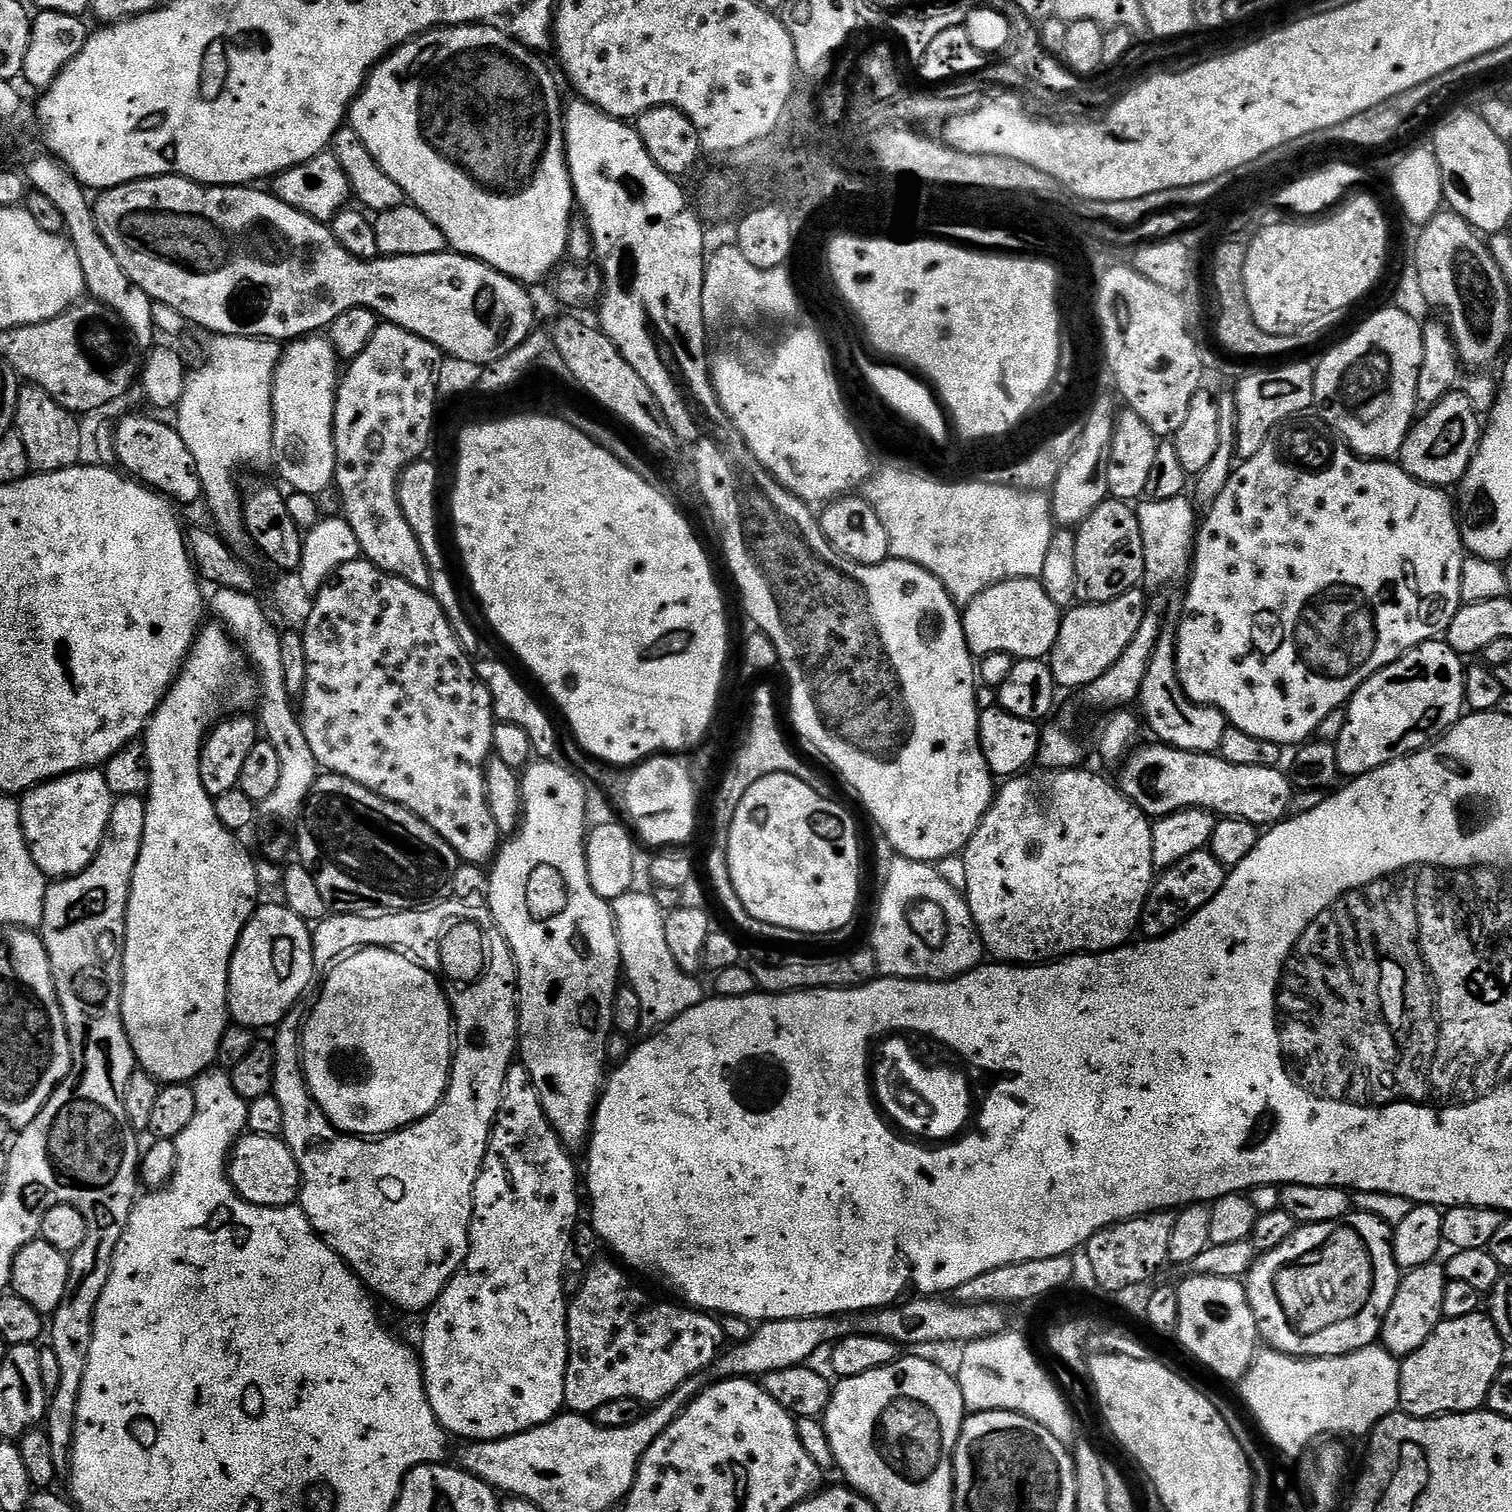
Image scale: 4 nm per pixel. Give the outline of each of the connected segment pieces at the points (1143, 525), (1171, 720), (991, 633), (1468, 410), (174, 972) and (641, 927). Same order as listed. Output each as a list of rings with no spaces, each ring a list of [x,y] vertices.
[[[1188,498],[1145,499],[1136,508],[1138,526],[1142,530],[1145,585],[1152,588],[1168,588],[1171,584],[1183,585],[1189,579],[1198,531],[1198,515]]]
[[[1162,631],[1157,645],[1154,646],[1153,656],[1146,668],[1146,676],[1142,679],[1139,706],[1139,715],[1147,731],[1149,728],[1159,743],[1187,752],[1215,753],[1219,749],[1226,727],[1224,715],[1216,708],[1195,704],[1186,694],[1186,690],[1182,690],[1182,682],[1176,673],[1176,638],[1171,631]]]
[[[1039,579],[1007,580],[998,582],[982,594],[975,596],[963,609],[962,619],[968,649],[973,657],[983,658],[990,654],[1010,654],[1016,660],[1042,660],[1052,655],[1052,648],[1058,642],[1062,610],[1050,602],[1050,594],[1040,585]]]
[[[1460,390],[1446,394],[1442,402],[1427,409],[1423,415],[1413,423],[1408,437],[1404,439],[1398,463],[1413,478],[1424,484],[1430,484],[1434,488],[1451,489],[1451,484],[1452,487],[1459,485],[1470,466],[1476,447],[1480,445],[1481,417],[1474,410],[1470,398]]]
[[[205,623],[201,627],[196,641],[192,644],[192,651],[188,653],[188,659],[184,661],[184,667],[180,669],[180,675],[168,687],[166,695],[160,699],[160,704],[156,707],[156,713],[148,719],[148,724],[144,727],[142,733],[142,743],[146,750],[148,769],[150,770],[150,782],[144,800],[146,830],[142,834],[142,850],[138,854],[138,866],[134,866],[130,898],[128,899],[128,917],[126,918],[126,934],[124,935],[124,989],[120,999],[120,1013],[124,1019],[124,1033],[128,1035],[132,1052],[136,1055],[137,1065],[143,1071],[151,1074],[161,1085],[192,1082],[201,1072],[209,1071],[217,1063],[220,1055],[222,1034],[230,1027],[228,967],[232,961],[238,938],[248,924],[252,913],[258,907],[256,899],[259,898],[260,892],[262,892],[262,885],[257,876],[257,861],[252,861],[251,854],[236,841],[239,840],[237,833],[230,831],[218,822],[213,797],[208,796],[206,786],[202,786],[202,778],[198,774],[198,762],[200,761],[200,751],[204,741],[213,725],[225,714],[243,713],[248,710],[248,707],[251,709],[253,704],[254,680],[250,675],[250,665],[248,660],[245,659],[244,653],[219,623]]]
[[[639,890],[622,894],[622,898],[611,901],[612,917],[616,920],[616,933],[620,947],[620,963],[627,987],[638,994],[642,1002],[641,1029],[652,1034],[663,1029],[664,1025],[705,999],[706,992],[700,989],[699,979],[682,971],[674,962],[666,943],[666,909],[658,906],[655,895]]]

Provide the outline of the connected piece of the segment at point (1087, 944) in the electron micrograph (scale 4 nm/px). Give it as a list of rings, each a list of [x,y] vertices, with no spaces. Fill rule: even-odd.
[[[1079,767],[1068,768],[1064,771],[1053,771],[1051,774],[1040,774],[1036,780],[1036,789],[1024,788],[1020,792],[1020,800],[1012,804],[1013,812],[1008,812],[1008,796],[1004,790],[997,791],[992,799],[992,805],[982,818],[978,830],[970,838],[970,842],[962,853],[964,860],[964,884],[968,909],[980,931],[980,939],[989,957],[1013,966],[1040,966],[1045,962],[1056,962],[1073,954],[1095,954],[1111,952],[1114,948],[1127,945],[1133,939],[1132,931],[1137,931],[1140,915],[1148,897],[1148,891],[1154,883],[1152,867],[1152,825],[1153,821],[1144,815],[1137,804],[1124,795],[1115,783],[1112,784],[1104,776],[1096,772],[1082,772]],[[1016,820],[1025,820],[1028,828],[1016,824]]]

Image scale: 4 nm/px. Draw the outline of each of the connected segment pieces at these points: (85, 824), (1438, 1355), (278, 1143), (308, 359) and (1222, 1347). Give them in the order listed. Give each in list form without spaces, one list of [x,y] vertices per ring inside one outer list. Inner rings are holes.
[[[85,768],[83,772],[71,772],[65,776],[59,776],[57,780],[47,780],[39,784],[37,788],[29,788],[23,793],[19,801],[20,825],[24,831],[24,840],[28,843],[30,854],[42,870],[46,878],[67,878],[77,876],[98,854],[98,846],[106,834],[106,826],[110,822],[110,810],[114,803],[114,797],[110,786],[106,786],[106,778],[103,771],[94,768]]]
[[[1486,1314],[1441,1320],[1434,1334],[1430,1334],[1430,1338],[1426,1338],[1418,1350],[1403,1357],[1400,1365],[1400,1408],[1407,1416],[1421,1418],[1481,1411],[1488,1403],[1494,1378],[1498,1378],[1501,1368],[1505,1367],[1504,1355],[1506,1349],[1502,1338],[1498,1338],[1498,1330],[1494,1330],[1494,1322]]]
[[[241,1135],[230,1157],[230,1179],[241,1200],[263,1208],[287,1208],[295,1205],[300,1195],[300,1171],[296,1165],[296,1159],[280,1136]]]
[[[320,334],[297,338],[283,349],[276,376],[272,380],[272,460],[280,476],[293,493],[319,497],[319,492],[333,487],[336,478],[334,450],[334,406],[336,385],[342,375],[342,364],[332,341]]]
[[[1189,1275],[1189,1280],[1178,1284],[1178,1326],[1175,1335],[1180,1336],[1180,1344],[1201,1364],[1209,1368],[1216,1376],[1224,1380],[1239,1382],[1244,1379],[1250,1370],[1253,1360],[1256,1359],[1260,1332],[1254,1322],[1254,1310],[1250,1310],[1248,1289],[1240,1280],[1230,1278],[1214,1278],[1213,1276]]]

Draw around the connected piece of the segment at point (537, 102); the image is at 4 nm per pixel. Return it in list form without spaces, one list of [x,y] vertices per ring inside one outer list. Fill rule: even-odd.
[[[461,24],[459,28],[434,28],[407,40],[400,48],[394,48],[364,81],[364,89],[350,105],[350,127],[366,142],[366,150],[374,154],[374,162],[386,170],[386,174],[398,186],[402,186],[410,203],[422,210],[430,222],[444,235],[444,243],[451,251],[478,259],[496,271],[517,280],[524,286],[547,281],[554,269],[565,259],[568,250],[568,227],[574,213],[572,179],[568,173],[568,154],[564,151],[564,114],[560,92],[552,72],[539,60],[537,53],[525,48],[507,31],[499,32],[496,26],[482,24]]]

